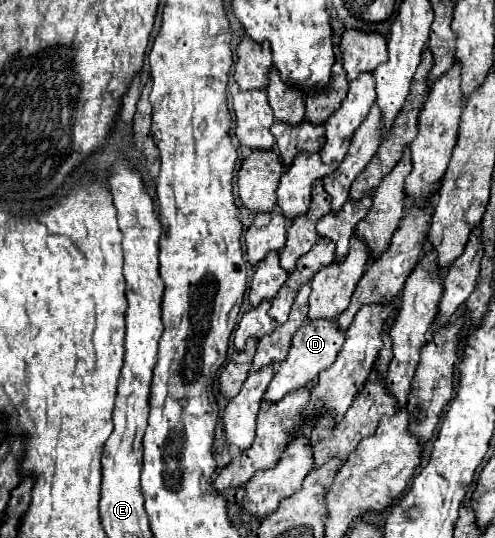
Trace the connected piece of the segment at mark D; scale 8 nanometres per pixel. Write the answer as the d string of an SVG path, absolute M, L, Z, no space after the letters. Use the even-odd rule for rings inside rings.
M308 320L302 328L298 328L292 336L292 346L290 346L290 352L288 352L288 358L284 362L280 362L278 366L274 366L274 378L266 390L266 400L268 402L276 402L276 400L282 400L284 394L316 380L316 376L330 368L332 360L336 360L336 354L340 352L342 344L344 344L344 338L346 338L346 332L340 330L338 322L334 320Z

